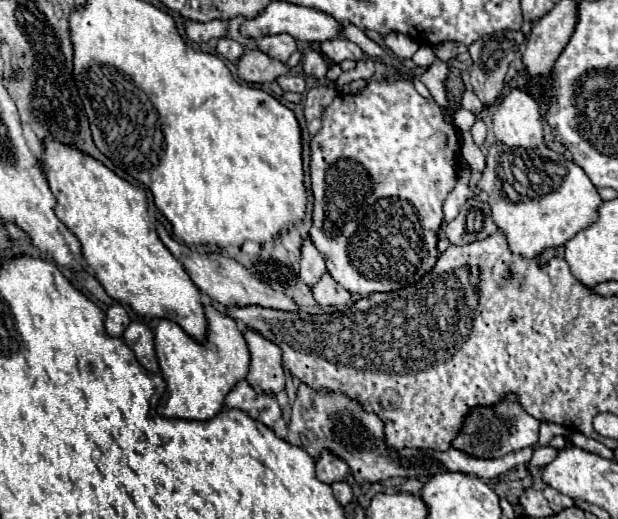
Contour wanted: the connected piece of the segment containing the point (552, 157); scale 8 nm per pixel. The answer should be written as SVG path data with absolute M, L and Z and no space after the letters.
M492 144L478 188L488 194L486 204L490 206L492 220L506 236L510 252L522 258L534 258L546 248L566 244L576 232L596 220L596 208L602 202L586 172L546 146L534 148L534 160L528 158L516 164L512 160L512 148Z

